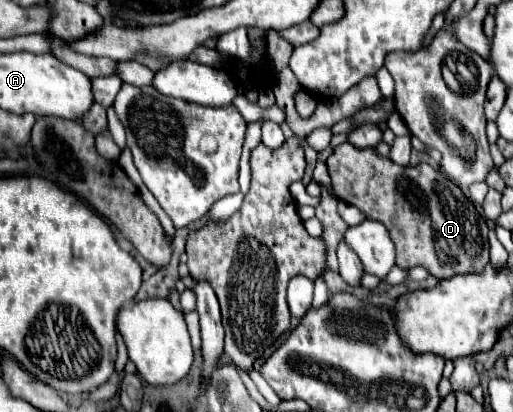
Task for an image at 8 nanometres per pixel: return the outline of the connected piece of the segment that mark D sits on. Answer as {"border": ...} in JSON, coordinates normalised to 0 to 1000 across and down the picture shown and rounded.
{"border":[[[663,350],[651,374],[635,388],[639,422],[647,437],[647,466],[659,485],[694,500],[717,534],[737,534],[760,563],[760,578],[772,592],[772,641],[780,650],[827,646],[854,680],[881,675],[893,665],[940,660],[955,636],[955,597],[951,597],[951,549],[947,534],[924,510],[924,495],[901,471],[901,461],[877,442],[858,413],[846,413],[838,398],[803,403],[772,403],[756,383],[737,379],[725,359],[698,364],[686,350]]]}

